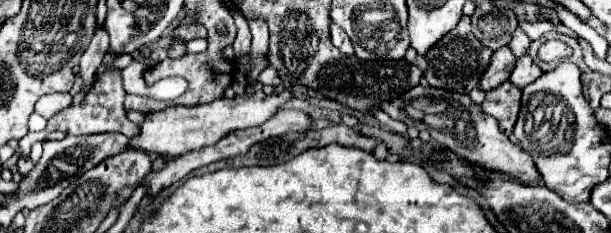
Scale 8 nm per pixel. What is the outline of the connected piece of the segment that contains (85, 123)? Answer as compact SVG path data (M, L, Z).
M115 68L115 70L105 70L97 82L93 84L91 92L77 104L77 106L69 106L65 110L61 110L59 114L55 114L47 128L43 132L29 132L25 138L19 140L19 148L17 148L17 154L19 158L25 158L29 156L31 152L31 146L35 142L45 142L47 140L47 134L55 132L55 130L61 130L65 134L101 134L101 132L121 132L125 134L127 138L133 138L133 136L139 136L139 126L133 124L129 118L127 118L127 110L123 106L123 100L125 100L125 88L123 88L123 78L121 78L121 68Z

